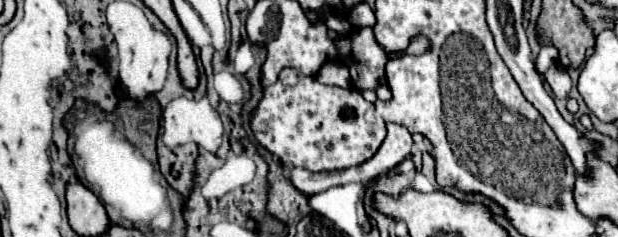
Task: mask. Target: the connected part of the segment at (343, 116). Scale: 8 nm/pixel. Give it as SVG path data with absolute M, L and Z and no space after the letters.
M285 68L279 80L263 90L263 100L253 112L251 128L257 142L279 156L283 164L303 166L311 172L359 166L383 142L383 118L359 90L321 84L317 78L295 72L295 68Z

